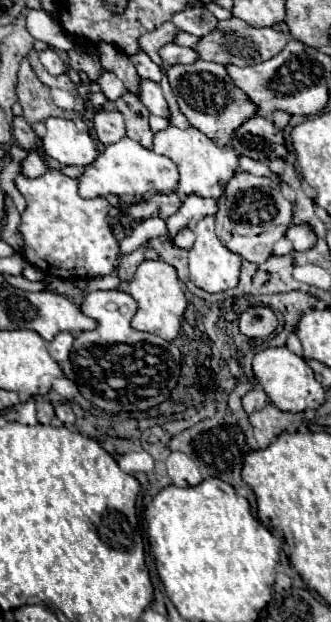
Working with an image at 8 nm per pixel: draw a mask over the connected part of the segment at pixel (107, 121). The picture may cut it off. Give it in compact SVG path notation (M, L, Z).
M100 110L94 116L94 130L98 140L108 146L114 144L118 140L122 140L126 136L126 128L124 128L124 118L118 110Z

